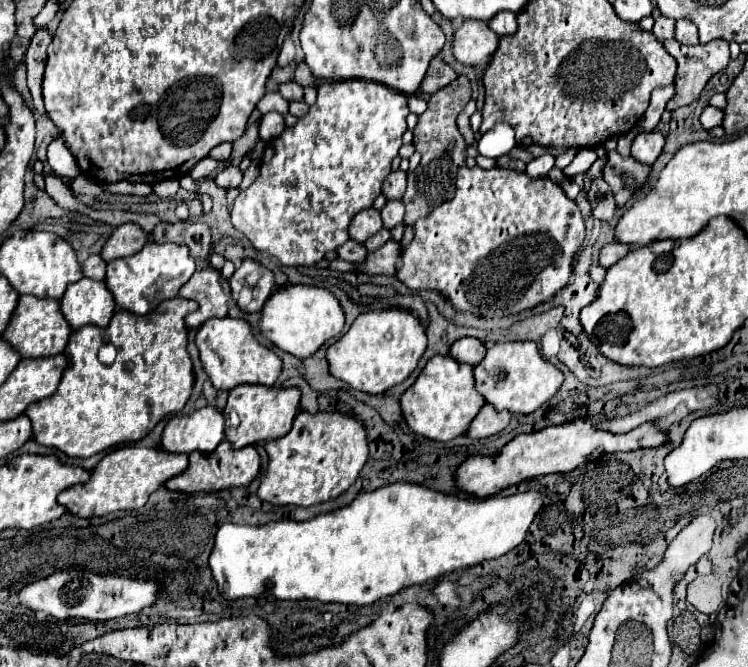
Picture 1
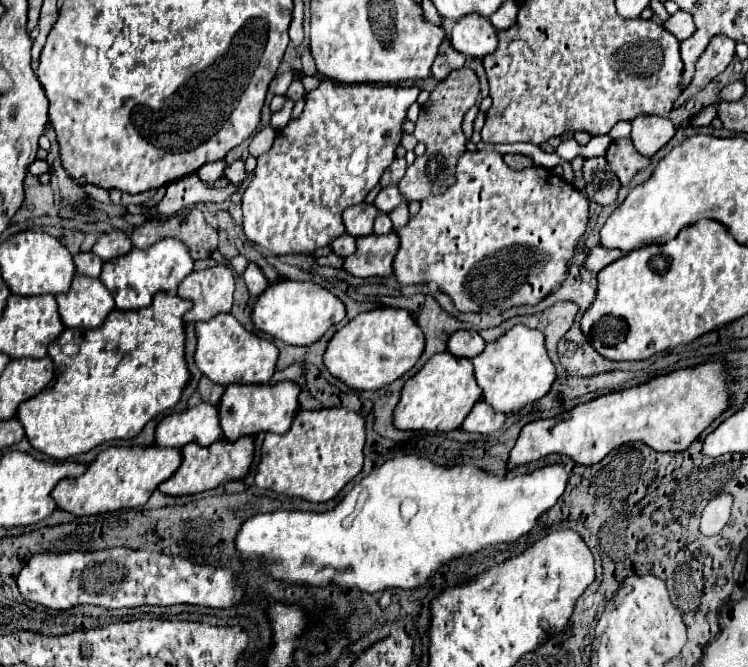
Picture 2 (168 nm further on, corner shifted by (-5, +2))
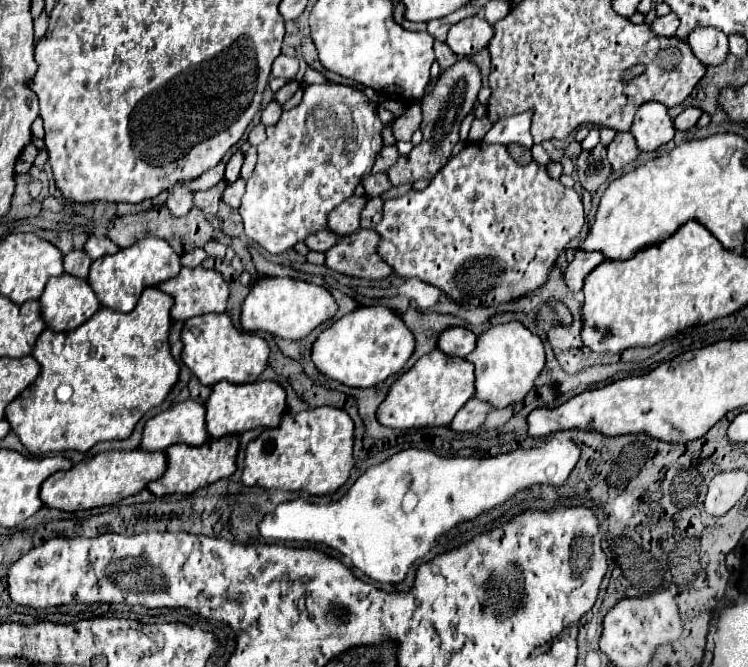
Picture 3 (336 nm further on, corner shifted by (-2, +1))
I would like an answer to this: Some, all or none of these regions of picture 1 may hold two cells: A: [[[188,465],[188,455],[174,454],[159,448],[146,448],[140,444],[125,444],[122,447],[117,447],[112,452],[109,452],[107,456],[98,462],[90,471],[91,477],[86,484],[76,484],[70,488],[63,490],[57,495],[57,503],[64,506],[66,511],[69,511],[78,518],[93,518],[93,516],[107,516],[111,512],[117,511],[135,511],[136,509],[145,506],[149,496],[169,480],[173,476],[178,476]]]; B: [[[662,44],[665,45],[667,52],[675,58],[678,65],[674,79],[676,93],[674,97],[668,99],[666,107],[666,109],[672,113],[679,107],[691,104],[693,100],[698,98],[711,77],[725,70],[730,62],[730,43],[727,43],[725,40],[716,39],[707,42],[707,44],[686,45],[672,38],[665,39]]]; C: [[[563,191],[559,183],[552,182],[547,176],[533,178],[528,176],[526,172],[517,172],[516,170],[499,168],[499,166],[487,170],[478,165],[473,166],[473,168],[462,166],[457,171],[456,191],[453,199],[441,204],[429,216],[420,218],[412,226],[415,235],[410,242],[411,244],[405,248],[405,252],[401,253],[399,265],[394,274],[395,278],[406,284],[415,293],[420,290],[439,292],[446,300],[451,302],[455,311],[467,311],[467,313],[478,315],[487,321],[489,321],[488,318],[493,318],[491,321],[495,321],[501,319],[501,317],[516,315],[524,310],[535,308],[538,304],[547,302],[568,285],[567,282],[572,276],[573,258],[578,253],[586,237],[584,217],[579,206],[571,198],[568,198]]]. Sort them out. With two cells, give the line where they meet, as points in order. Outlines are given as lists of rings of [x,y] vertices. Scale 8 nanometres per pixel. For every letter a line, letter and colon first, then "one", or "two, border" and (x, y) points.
A: one
B: one
C: one

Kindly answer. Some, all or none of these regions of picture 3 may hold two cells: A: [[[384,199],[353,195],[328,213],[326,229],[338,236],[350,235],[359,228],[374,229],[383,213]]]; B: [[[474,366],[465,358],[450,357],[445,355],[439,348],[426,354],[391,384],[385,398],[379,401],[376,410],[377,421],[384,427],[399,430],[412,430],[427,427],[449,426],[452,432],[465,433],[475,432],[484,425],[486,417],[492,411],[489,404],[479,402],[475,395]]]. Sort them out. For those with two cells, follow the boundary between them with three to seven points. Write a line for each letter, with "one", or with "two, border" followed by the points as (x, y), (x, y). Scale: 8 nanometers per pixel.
A: two, border (366, 198), (360, 210), (360, 227)
B: two, border (473, 397), (469, 398), (456, 411), (447, 425)

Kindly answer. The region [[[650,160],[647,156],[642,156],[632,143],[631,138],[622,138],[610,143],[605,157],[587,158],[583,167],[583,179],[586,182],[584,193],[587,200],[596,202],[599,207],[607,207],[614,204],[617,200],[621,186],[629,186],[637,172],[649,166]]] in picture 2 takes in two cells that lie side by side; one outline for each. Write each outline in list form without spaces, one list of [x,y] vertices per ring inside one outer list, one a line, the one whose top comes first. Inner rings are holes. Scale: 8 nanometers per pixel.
[[[622,138],[610,143],[605,154],[605,160],[610,169],[614,171],[621,186],[629,186],[637,172],[649,166],[650,160],[647,156],[642,156],[632,143],[631,138]]]
[[[605,157],[587,158],[583,167],[583,179],[586,182],[584,193],[587,200],[596,202],[600,208],[616,202],[621,184]]]

